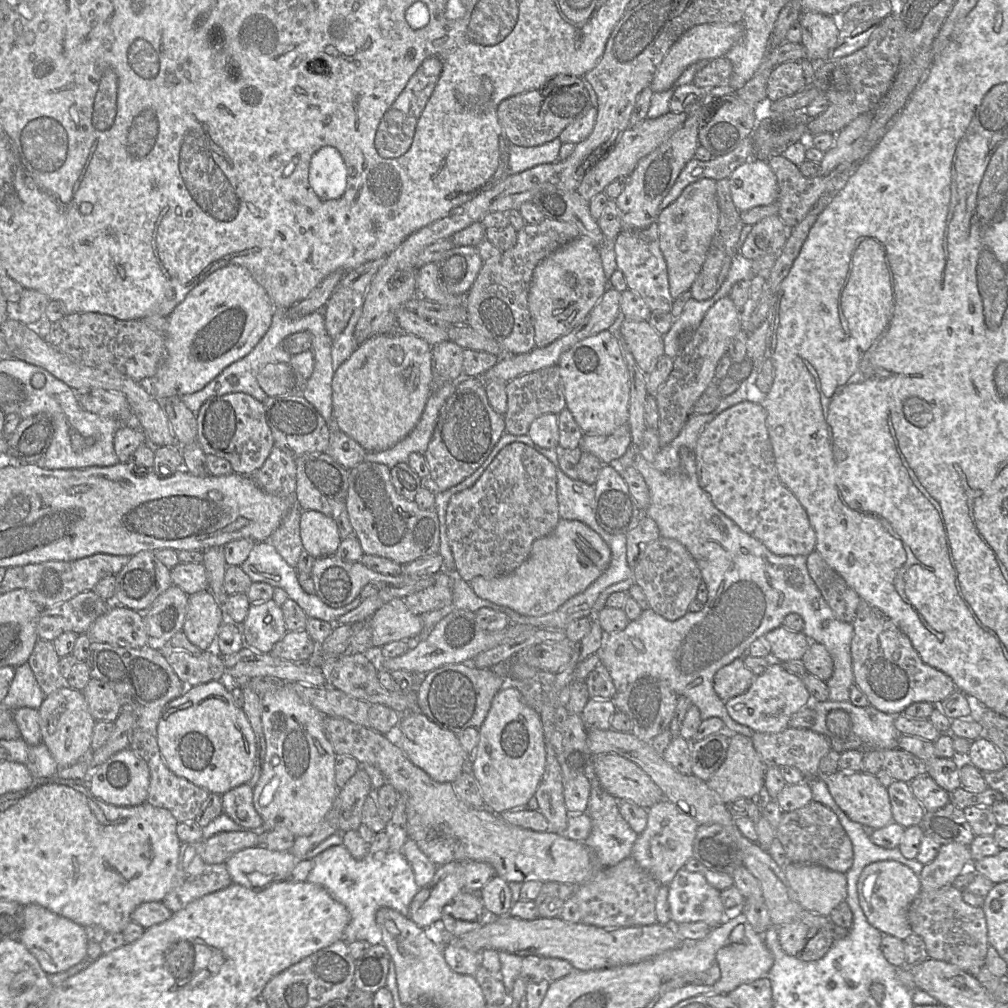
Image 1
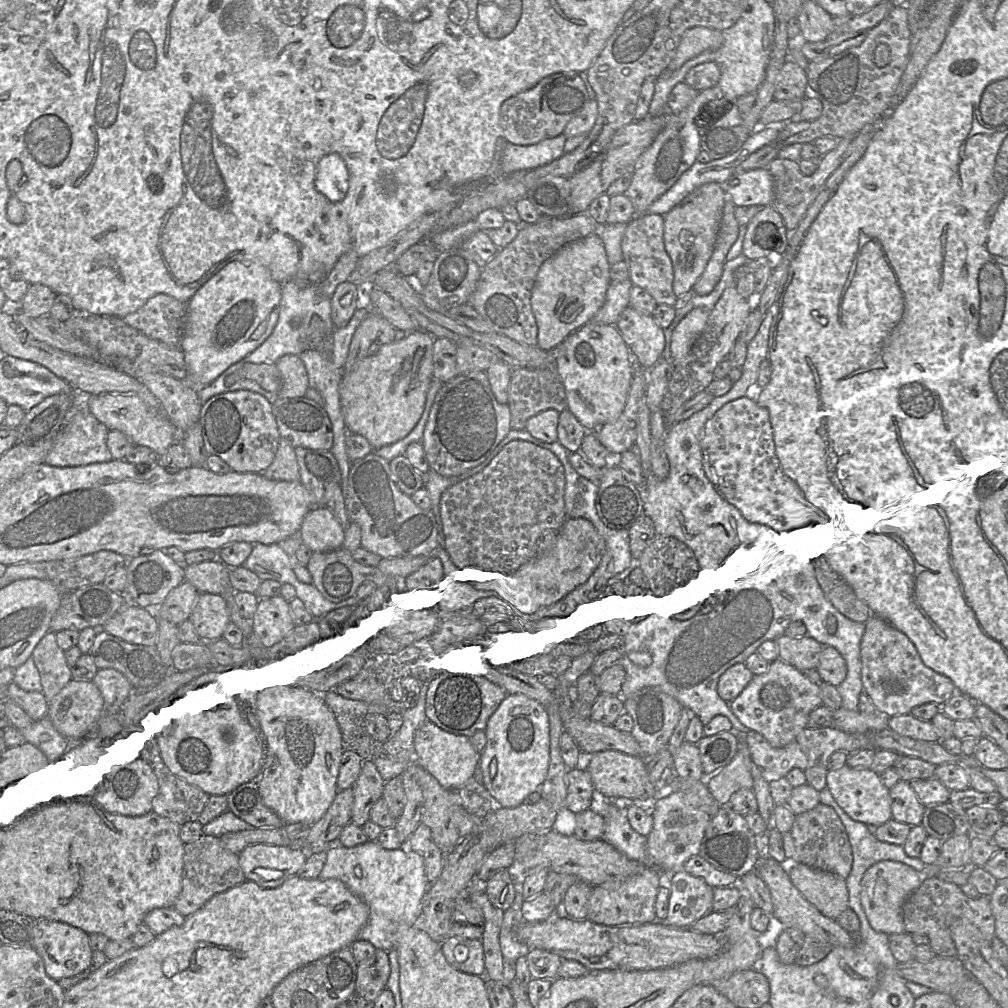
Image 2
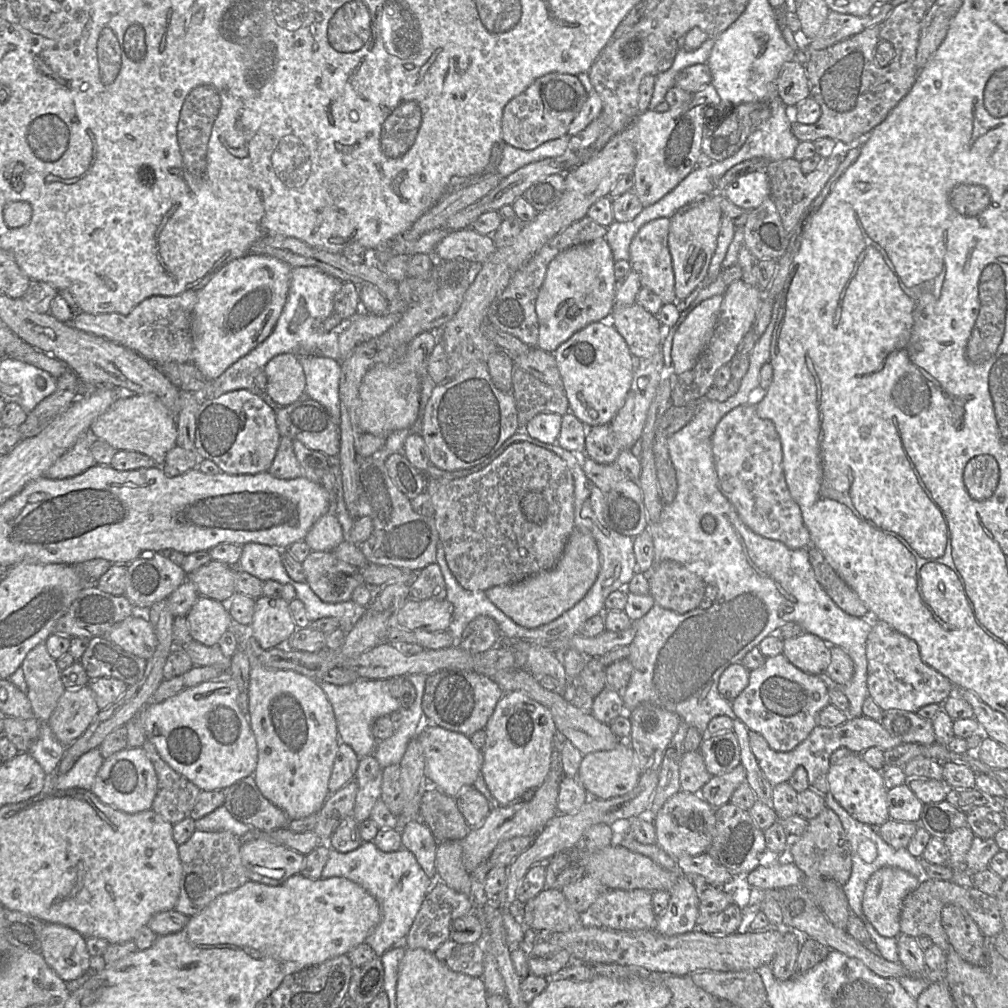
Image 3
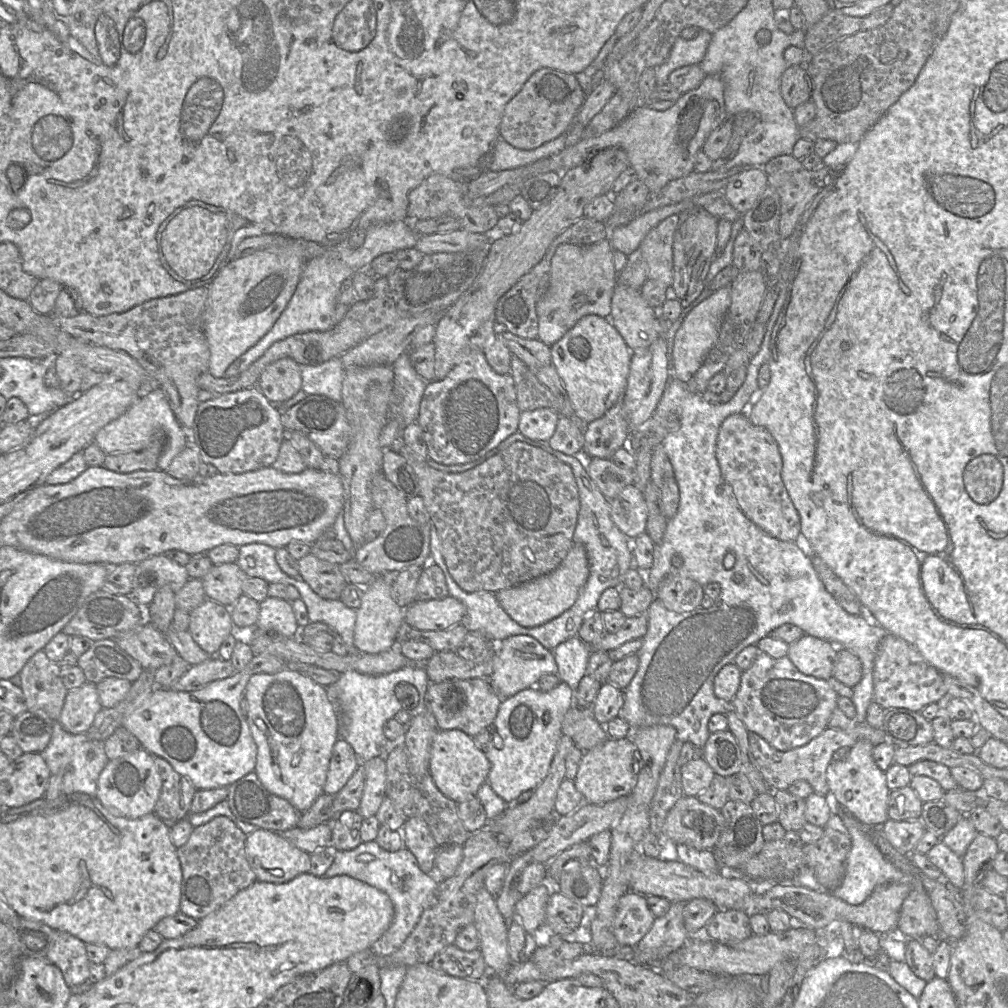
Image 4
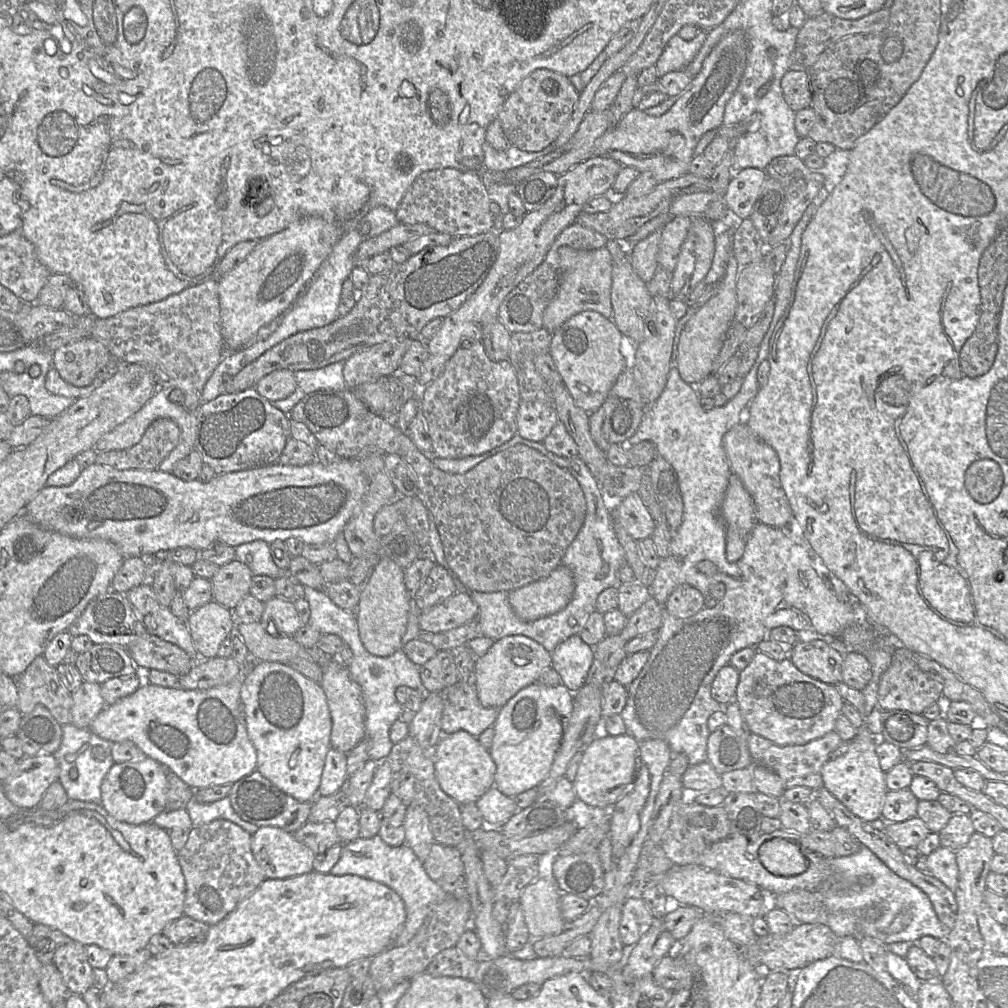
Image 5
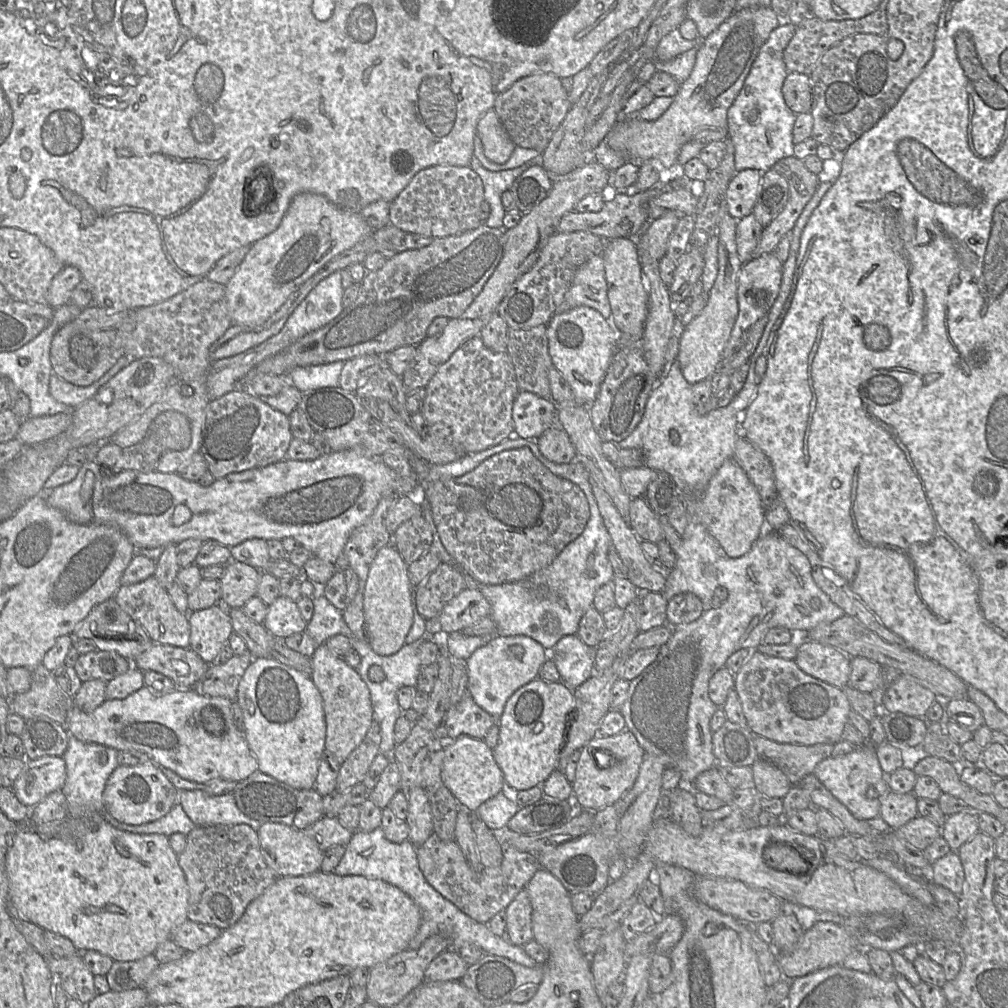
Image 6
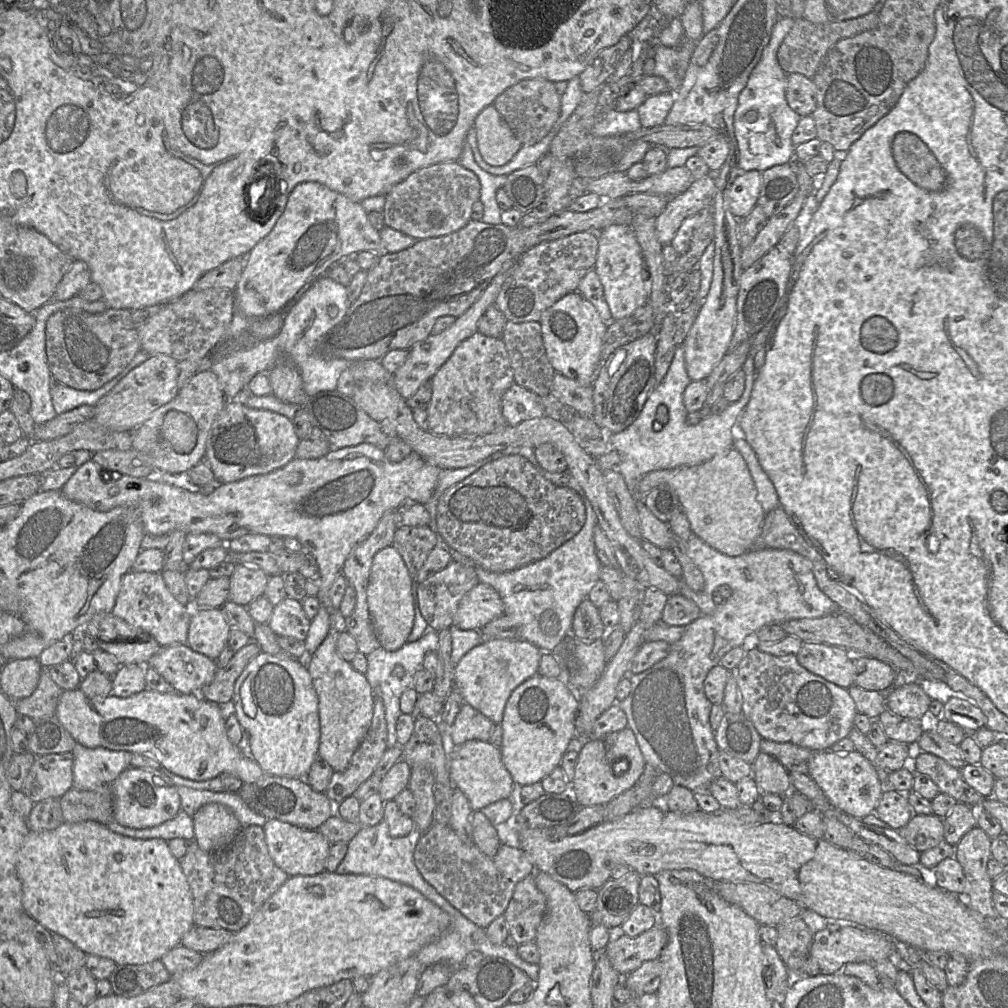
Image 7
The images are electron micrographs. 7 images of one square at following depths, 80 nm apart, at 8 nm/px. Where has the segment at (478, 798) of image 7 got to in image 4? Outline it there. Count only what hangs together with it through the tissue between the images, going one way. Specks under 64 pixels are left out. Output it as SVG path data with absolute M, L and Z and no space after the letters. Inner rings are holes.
M438 729L432 739L429 773L440 792L457 804L476 796L480 786L487 782L491 764L485 752L477 747L474 738L461 730Z

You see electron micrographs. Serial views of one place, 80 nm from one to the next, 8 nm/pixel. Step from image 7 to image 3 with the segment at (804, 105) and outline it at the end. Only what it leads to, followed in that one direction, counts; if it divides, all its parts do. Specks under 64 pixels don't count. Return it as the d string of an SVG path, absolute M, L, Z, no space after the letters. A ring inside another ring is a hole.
M797 60L786 62L777 79L778 95L790 109L810 96L805 65Z

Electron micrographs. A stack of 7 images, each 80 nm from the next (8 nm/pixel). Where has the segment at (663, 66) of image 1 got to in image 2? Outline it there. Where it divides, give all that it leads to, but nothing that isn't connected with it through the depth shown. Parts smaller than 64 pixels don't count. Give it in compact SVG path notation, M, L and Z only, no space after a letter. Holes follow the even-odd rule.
M702 26L686 30L677 47L675 56L664 72L674 72L685 62L704 51L713 51L723 43L722 31Z

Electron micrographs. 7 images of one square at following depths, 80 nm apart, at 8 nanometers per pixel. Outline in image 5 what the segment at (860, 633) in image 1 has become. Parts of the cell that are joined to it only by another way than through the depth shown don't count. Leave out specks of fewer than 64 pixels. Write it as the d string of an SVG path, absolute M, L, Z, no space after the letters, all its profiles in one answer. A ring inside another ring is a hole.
M893 646L891 662L879 681L878 708L882 711L903 710L922 714L931 704L940 701L942 701L940 683L923 672L912 659L896 653L896 646Z

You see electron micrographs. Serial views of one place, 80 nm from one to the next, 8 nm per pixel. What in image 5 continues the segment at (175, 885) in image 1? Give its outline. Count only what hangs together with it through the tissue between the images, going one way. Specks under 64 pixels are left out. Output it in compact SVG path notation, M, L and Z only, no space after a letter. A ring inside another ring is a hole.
M228 820L193 827L177 856L186 883L184 915L208 925L224 919L266 879L252 854L251 835Z

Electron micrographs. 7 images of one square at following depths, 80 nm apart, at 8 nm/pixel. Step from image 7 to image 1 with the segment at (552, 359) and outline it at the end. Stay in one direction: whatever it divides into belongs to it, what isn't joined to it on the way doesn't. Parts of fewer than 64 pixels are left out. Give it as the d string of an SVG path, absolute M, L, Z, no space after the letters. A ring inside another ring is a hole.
M610 330L601 331L576 343L563 353L557 364L564 385L566 408L586 435L610 435L618 427L628 424L629 373L621 353L618 338Z

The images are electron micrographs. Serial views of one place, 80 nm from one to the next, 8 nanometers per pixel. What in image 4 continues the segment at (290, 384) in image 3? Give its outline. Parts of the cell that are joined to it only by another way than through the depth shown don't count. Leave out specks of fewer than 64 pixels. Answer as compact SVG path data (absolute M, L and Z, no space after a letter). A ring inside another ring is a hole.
M281 358L268 365L257 383L257 388L270 402L285 402L302 387L300 365L292 358Z

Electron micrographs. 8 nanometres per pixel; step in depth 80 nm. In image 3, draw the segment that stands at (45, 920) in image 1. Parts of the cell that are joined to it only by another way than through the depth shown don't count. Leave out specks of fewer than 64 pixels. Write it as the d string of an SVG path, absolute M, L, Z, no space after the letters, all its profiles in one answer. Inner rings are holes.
M44 923L40 939L40 954L64 982L87 972L91 955L86 938L79 932L61 924Z

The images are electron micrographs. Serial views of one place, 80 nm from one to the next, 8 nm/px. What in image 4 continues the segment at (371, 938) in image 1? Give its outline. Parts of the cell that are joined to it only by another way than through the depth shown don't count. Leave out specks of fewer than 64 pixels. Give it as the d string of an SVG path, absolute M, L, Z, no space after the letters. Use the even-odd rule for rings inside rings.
M375 840L361 842L352 850L337 850L332 865L325 873L326 877L336 875L348 875L365 882L386 893L392 901L393 920L385 933L371 947L376 957L389 954L402 946L432 901L432 895L438 886L430 875L419 868L415 856L406 847L389 852L382 849Z

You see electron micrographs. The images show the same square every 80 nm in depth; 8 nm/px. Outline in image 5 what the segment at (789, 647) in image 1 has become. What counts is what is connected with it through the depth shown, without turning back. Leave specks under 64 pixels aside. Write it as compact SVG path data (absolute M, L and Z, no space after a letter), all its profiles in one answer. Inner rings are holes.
M803 635L793 645L790 660L804 674L827 684L842 682L844 647L839 638Z

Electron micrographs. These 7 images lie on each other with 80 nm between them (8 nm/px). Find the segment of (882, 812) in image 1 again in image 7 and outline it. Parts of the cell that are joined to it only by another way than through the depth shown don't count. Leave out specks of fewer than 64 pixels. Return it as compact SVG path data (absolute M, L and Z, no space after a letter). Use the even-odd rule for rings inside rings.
M831 750L814 751L807 766L810 775L825 794L831 806L856 818L875 812L886 786L874 765L857 750L835 753Z

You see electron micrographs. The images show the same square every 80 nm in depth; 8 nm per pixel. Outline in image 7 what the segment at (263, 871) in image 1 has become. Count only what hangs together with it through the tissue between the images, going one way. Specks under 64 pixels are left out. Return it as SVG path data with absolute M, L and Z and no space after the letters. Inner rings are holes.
M277 819L267 820L263 830L270 857L288 876L312 876L325 871L331 844L317 830L302 829Z

